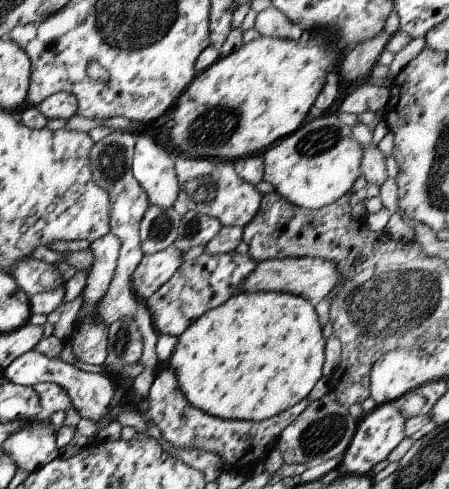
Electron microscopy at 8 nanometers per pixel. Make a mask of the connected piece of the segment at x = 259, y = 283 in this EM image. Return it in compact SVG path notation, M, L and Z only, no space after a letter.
M283 258L258 261L256 268L244 278L242 292L276 291L295 294L318 304L340 281L340 274L336 272L336 264L330 260L320 258Z

